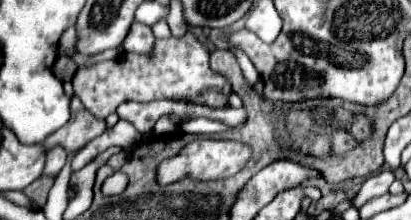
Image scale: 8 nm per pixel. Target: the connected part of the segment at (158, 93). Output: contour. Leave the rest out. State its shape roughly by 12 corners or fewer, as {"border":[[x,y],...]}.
{"border":[[189,31],[147,55],[77,69],[73,89],[105,119],[125,101],[229,107],[231,81],[211,71]]}

